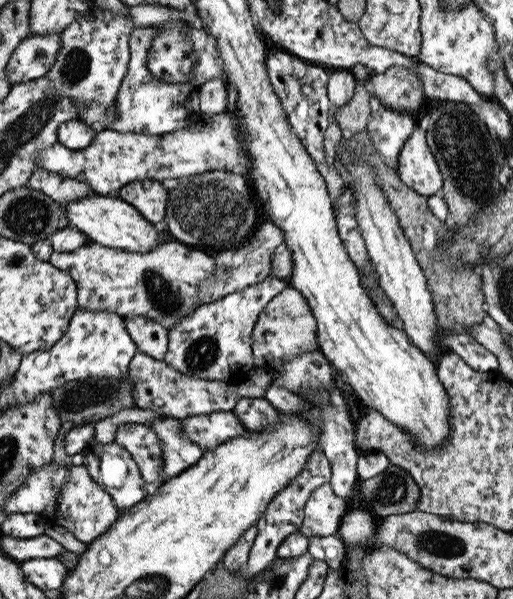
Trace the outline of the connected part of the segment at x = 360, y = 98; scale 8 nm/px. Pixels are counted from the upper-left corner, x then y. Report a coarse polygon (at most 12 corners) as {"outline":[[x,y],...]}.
{"outline":[[355,89],[337,109],[337,123],[347,135],[367,133],[371,95]]}

